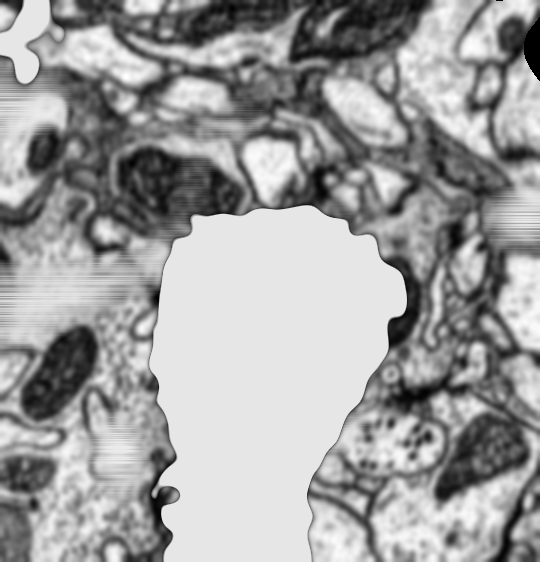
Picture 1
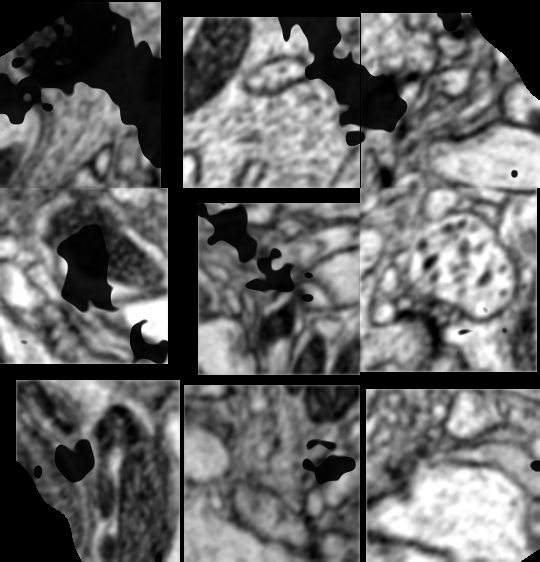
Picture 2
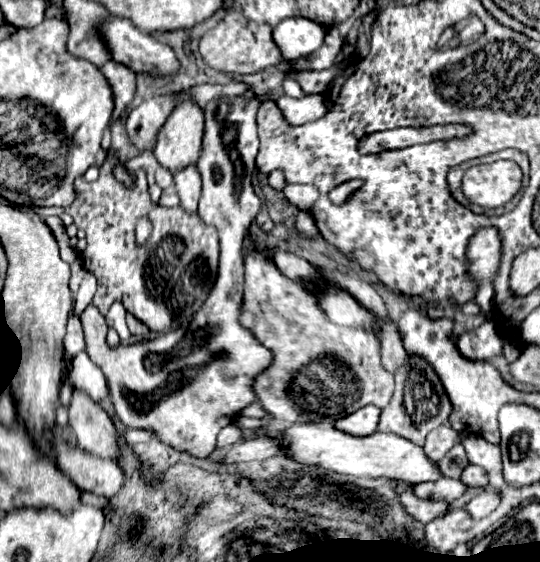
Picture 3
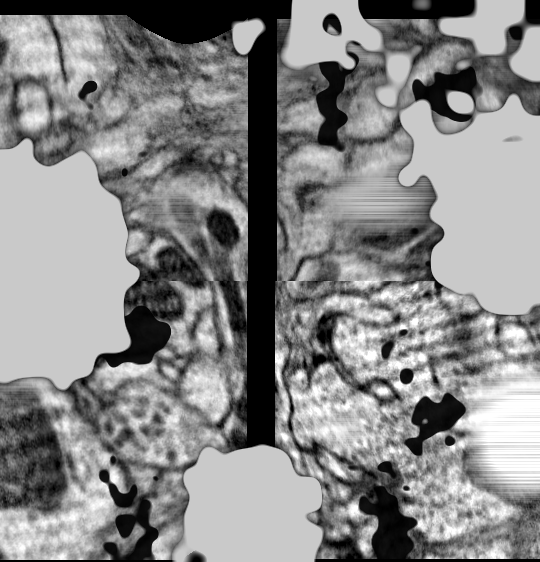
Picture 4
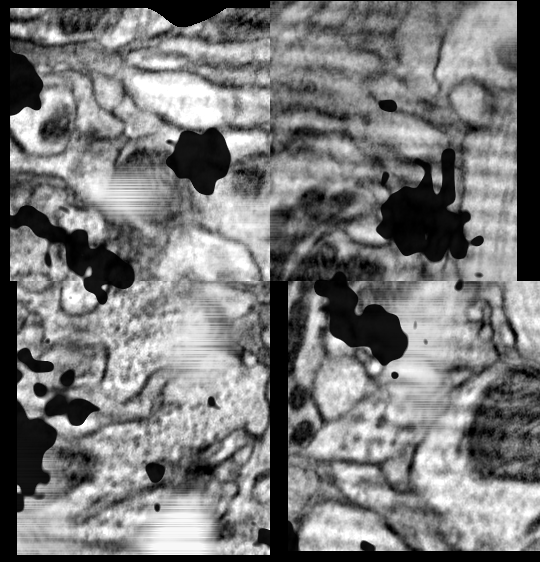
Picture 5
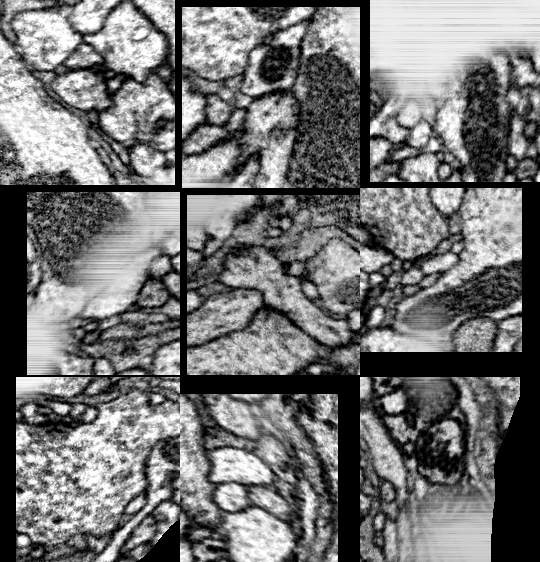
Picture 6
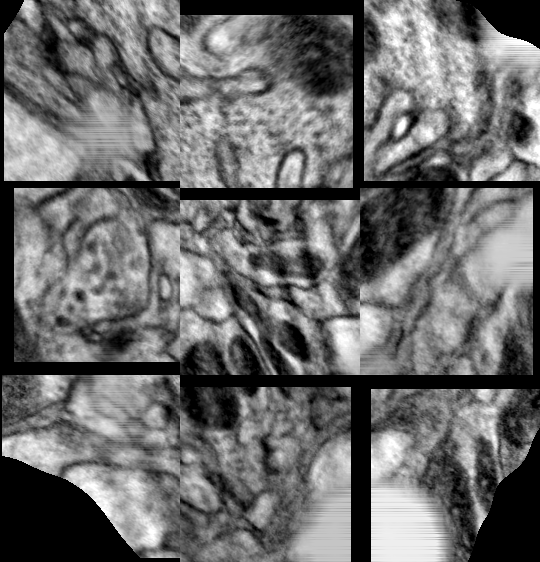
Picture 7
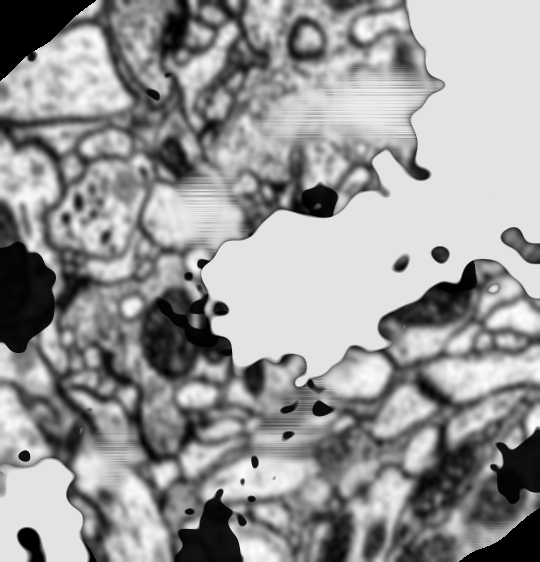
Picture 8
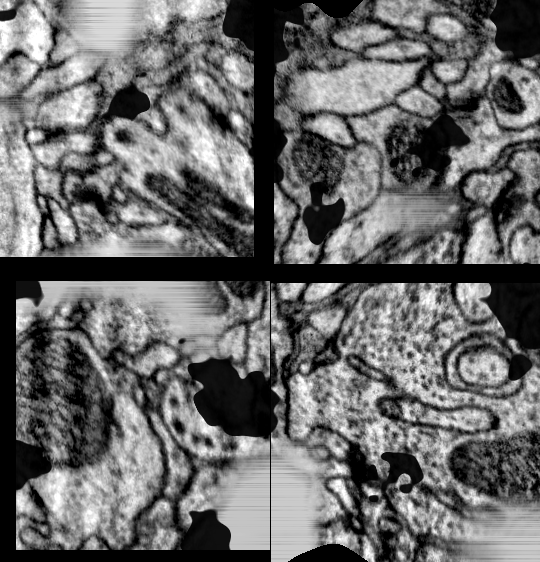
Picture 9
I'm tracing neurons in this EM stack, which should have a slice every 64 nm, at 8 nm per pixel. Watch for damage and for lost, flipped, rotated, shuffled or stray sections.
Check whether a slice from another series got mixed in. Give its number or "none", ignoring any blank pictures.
6

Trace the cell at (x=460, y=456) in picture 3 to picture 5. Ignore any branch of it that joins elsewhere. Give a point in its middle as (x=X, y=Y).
(x=123, y=111)

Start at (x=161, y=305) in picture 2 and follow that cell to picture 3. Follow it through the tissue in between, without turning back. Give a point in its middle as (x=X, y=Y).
(x=363, y=422)

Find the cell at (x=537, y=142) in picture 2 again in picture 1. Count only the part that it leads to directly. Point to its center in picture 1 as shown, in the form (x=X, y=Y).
(x=323, y=550)

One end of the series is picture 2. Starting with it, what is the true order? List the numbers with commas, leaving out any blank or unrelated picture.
2, 1, 7, 8, 4, 5, 9, 3

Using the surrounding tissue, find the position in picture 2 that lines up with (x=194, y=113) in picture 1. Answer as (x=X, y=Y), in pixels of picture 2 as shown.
(x=41, y=290)

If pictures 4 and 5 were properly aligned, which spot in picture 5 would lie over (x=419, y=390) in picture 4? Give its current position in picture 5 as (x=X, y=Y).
(x=121, y=387)

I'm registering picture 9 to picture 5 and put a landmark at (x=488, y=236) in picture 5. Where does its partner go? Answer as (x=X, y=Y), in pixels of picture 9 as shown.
(x=8, y=198)

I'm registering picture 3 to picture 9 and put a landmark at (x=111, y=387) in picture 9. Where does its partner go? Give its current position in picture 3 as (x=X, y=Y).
(x=79, y=152)

